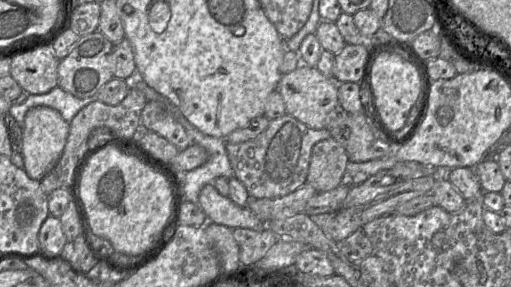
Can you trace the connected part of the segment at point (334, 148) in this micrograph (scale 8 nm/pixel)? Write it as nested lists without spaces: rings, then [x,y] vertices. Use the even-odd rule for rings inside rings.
[[[334,138],[319,141],[312,148],[306,183],[318,193],[335,189],[343,183],[349,161],[345,149]]]

